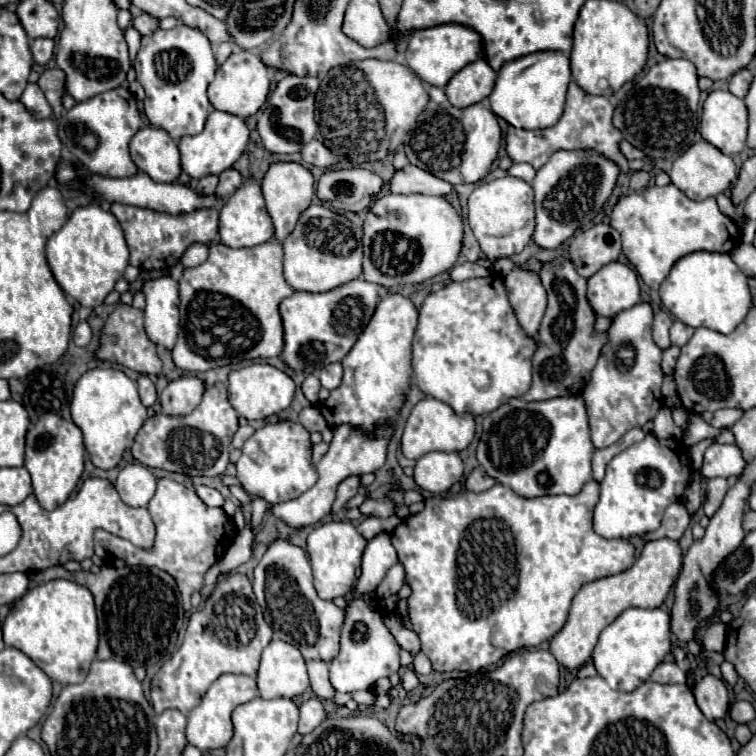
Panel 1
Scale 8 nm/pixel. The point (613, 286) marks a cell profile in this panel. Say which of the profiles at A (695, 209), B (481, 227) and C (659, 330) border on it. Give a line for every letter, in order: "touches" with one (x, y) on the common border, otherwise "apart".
A: touches (635, 272)
B: apart
C: apart

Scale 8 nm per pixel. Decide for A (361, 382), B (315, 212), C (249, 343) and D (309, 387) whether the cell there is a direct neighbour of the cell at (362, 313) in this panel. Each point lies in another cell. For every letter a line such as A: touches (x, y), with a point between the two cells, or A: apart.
A: touches (363, 329)
B: touches (331, 289)
C: touches (281, 320)
D: touches (311, 373)

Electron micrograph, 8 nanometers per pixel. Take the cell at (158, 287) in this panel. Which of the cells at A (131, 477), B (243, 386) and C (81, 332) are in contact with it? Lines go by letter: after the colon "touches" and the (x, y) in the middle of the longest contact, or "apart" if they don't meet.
A: apart
B: apart
C: apart

